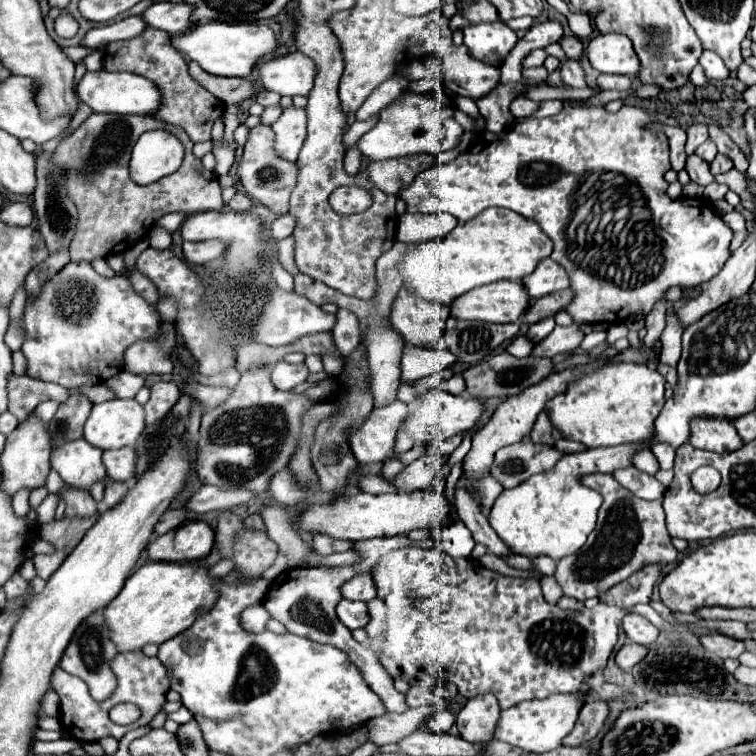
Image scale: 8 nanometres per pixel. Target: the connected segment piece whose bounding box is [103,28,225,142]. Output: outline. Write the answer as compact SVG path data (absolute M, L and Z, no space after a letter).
M147 28L137 38L111 42L103 54L103 66L115 68L117 72L141 74L147 80L151 80L153 84L157 84L157 88L161 92L161 108L157 108L157 112L153 112L153 118L183 128L193 142L207 142L207 140L211 140L213 122L225 112L225 108L223 108L225 104L189 76L185 58L171 46L169 40L171 40L169 34L155 30L155 28Z

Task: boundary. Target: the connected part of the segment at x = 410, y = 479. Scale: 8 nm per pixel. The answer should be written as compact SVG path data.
M425 454L411 462L391 484L397 486L397 490L413 492L413 490L425 490L437 476L439 468L449 460L449 454Z

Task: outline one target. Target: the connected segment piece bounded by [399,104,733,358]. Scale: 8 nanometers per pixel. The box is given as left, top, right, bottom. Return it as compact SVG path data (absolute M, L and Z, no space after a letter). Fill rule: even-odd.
M565 104L557 116L519 122L499 134L479 134L477 142L469 150L461 152L453 162L435 164L433 168L417 174L413 184L399 194L411 214L447 212L459 222L471 220L491 206L509 208L535 220L551 238L551 258L569 272L573 300L565 306L565 312L569 312L573 324L555 326L555 330L535 346L533 356L553 358L559 352L577 348L581 342L579 326L585 322L615 324L639 310L647 314L667 288L689 288L711 280L731 256L729 244L733 232L719 216L713 214L709 202L699 198L671 200L667 196L667 182L663 174L669 170L669 138L663 132L645 130L647 122L661 122L669 126L679 124L671 116L645 114L641 108L631 106L623 106L617 114L609 114L603 108L573 108ZM673 212L681 214L673 220Z

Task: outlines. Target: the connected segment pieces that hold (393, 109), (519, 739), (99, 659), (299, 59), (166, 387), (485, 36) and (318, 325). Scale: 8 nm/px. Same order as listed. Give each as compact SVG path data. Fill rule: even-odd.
M407 94L399 102L381 110L379 122L357 142L361 154L369 160L389 160L413 154L441 154L461 142L463 128L453 118L455 104L443 104L433 94Z
M585 676L583 686L577 692L553 694L543 700L527 700L513 708L503 710L501 720L497 724L495 738L535 754L543 754L553 748L559 748L563 744L563 738L573 730L573 724L577 722L577 712L581 712L581 704L577 704L577 696L581 696L581 692L587 692L587 686L591 684L591 680L593 676Z
M101 608L101 610L93 612L91 616L87 616L87 618L77 626L77 630L75 630L75 634L73 634L73 638L71 638L71 642L69 642L69 646L67 646L65 652L63 652L63 658L61 658L59 666L61 666L65 672L69 672L69 674L81 678L81 680L89 686L89 694L91 694L95 700L107 700L107 698L115 692L115 688L117 688L117 678L113 676L111 664L109 664L109 662L113 662L113 658L115 658L117 654L119 654L119 652L117 652L113 640L109 640L109 630L105 628L105 616L103 616L103 608Z
M301 52L271 58L259 64L259 80L267 90L281 96L307 96L313 88L315 64Z
M155 382L151 386L151 398L145 404L147 424L157 424L157 420L163 420L169 414L169 408L173 408L179 398L181 390L175 382Z
M503 22L491 24L471 24L463 30L463 44L469 48L469 54L485 64L501 66L505 56L515 48L517 34Z
M277 288L275 292L271 292L271 296L269 296L265 308L263 308L261 318L255 324L255 336L253 336L253 340L261 342L261 344L267 344L267 346L285 346L285 344L295 342L299 336L331 330L335 322L337 322L335 314L323 312L319 306L311 304L307 298L303 298L303 296L295 294L295 292L285 294L285 292L281 292Z

